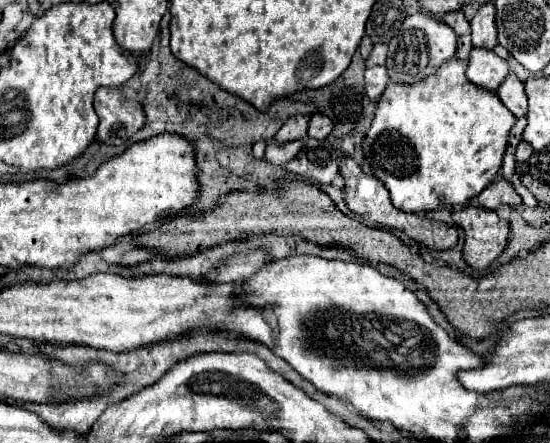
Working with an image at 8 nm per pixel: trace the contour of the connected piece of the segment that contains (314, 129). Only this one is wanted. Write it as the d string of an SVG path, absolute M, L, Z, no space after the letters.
M319 112L311 116L311 120L309 120L309 136L311 138L325 140L331 134L331 130L333 130L333 124L331 124L331 120L327 116L323 116Z

